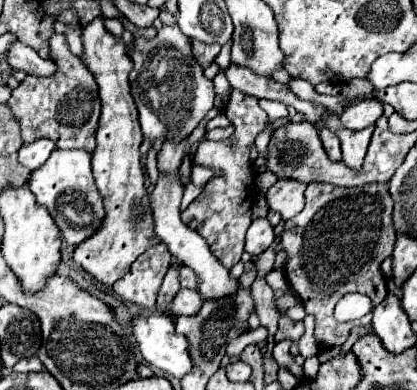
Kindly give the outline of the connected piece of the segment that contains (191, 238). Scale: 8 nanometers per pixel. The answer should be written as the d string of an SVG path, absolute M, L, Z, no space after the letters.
M188 137L180 139L178 143L174 143L174 139L166 139L166 143L162 143L162 151L158 153L158 181L154 185L154 191L150 195L150 207L154 213L154 233L158 235L160 241L164 241L170 249L170 253L174 255L174 259L182 261L184 265L192 267L200 279L200 287L198 293L202 295L202 299L220 299L224 295L230 295L236 291L238 281L230 279L230 273L218 263L218 259L210 253L208 243L204 241L204 237L200 237L196 231L192 231L190 227L186 227L180 219L180 201L182 201L182 185L178 183L178 169L184 161L184 153L186 153L186 145L188 145Z

